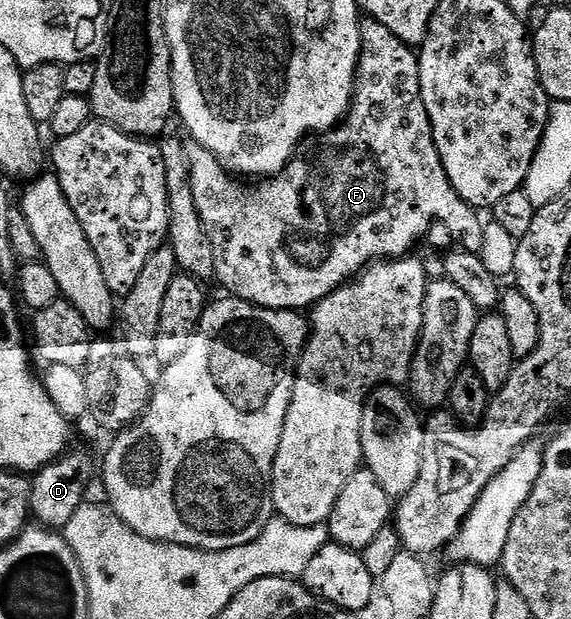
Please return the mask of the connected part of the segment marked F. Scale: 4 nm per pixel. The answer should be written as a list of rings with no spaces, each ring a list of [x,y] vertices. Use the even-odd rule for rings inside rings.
[[[368,18],[360,25],[360,51],[360,66],[356,70],[356,90],[352,98],[352,106],[339,125],[323,137],[324,149],[321,152],[308,152],[305,156],[297,154],[292,157],[283,172],[275,178],[264,178],[259,182],[245,182],[243,179],[233,178],[226,171],[225,165],[207,150],[201,151],[199,153],[201,156],[191,157],[194,202],[198,202],[200,217],[204,227],[208,230],[212,246],[216,249],[218,276],[224,279],[225,286],[232,291],[229,293],[235,294],[239,299],[251,300],[252,303],[261,304],[264,308],[311,309],[319,300],[331,294],[335,288],[341,287],[345,282],[351,281],[353,277],[363,272],[369,264],[385,258],[409,255],[413,251],[412,247],[419,240],[421,242],[427,237],[432,224],[444,216],[443,212],[458,204],[456,190],[438,154],[438,146],[434,142],[432,133],[432,123],[426,114],[426,106],[420,89],[420,57],[414,51],[413,45],[404,43],[382,22]]]

